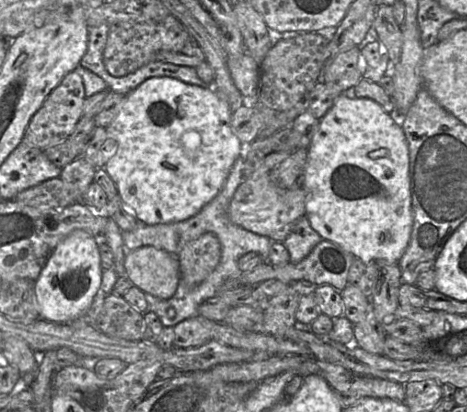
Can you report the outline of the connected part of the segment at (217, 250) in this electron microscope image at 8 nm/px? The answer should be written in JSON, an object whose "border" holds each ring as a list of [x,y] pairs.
{"border":[[[205,233],[185,245],[177,256],[180,280],[188,286],[202,283],[216,268],[221,258],[221,244],[213,233]]]}

